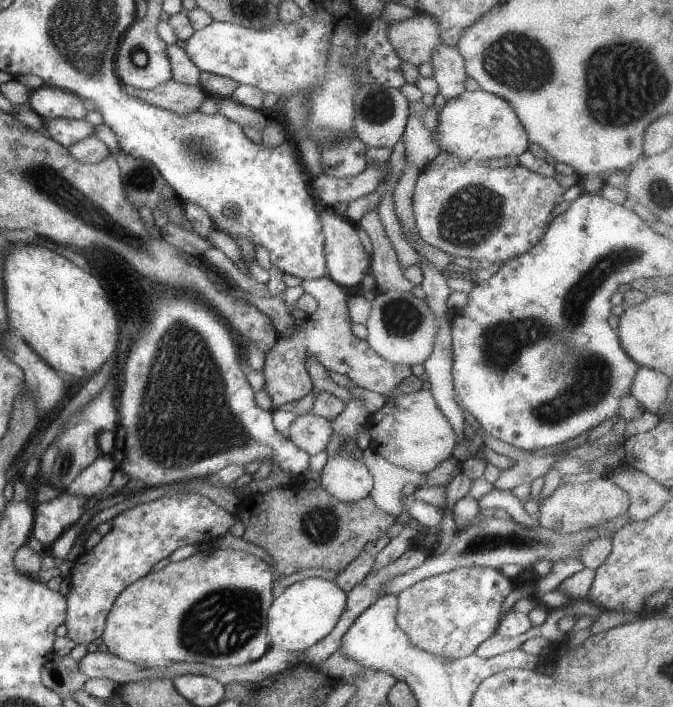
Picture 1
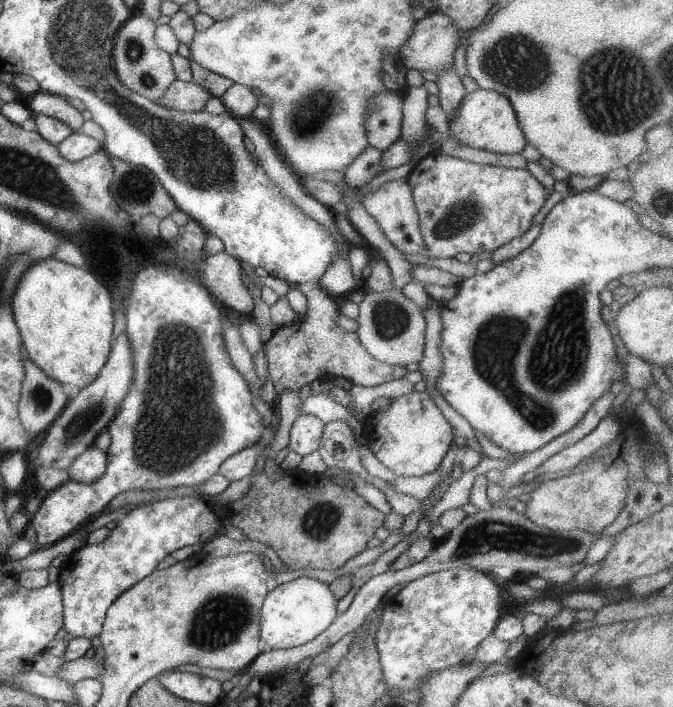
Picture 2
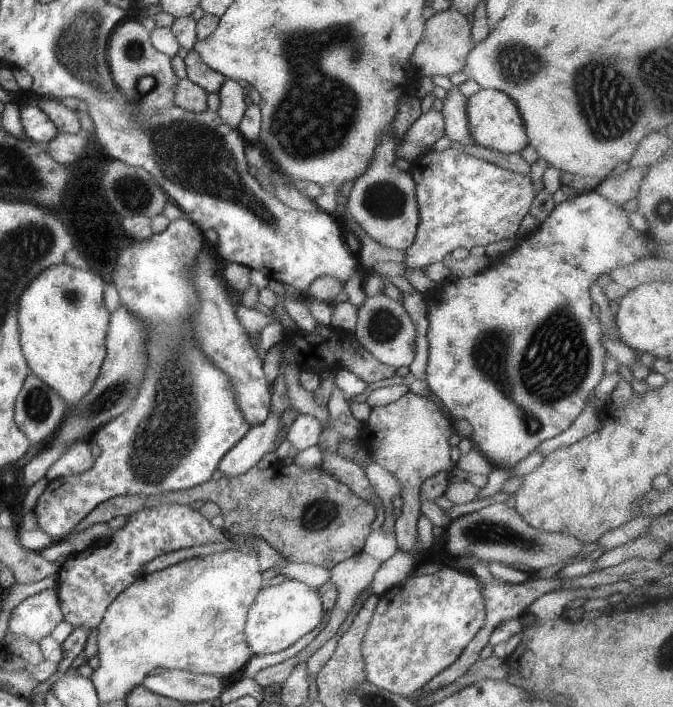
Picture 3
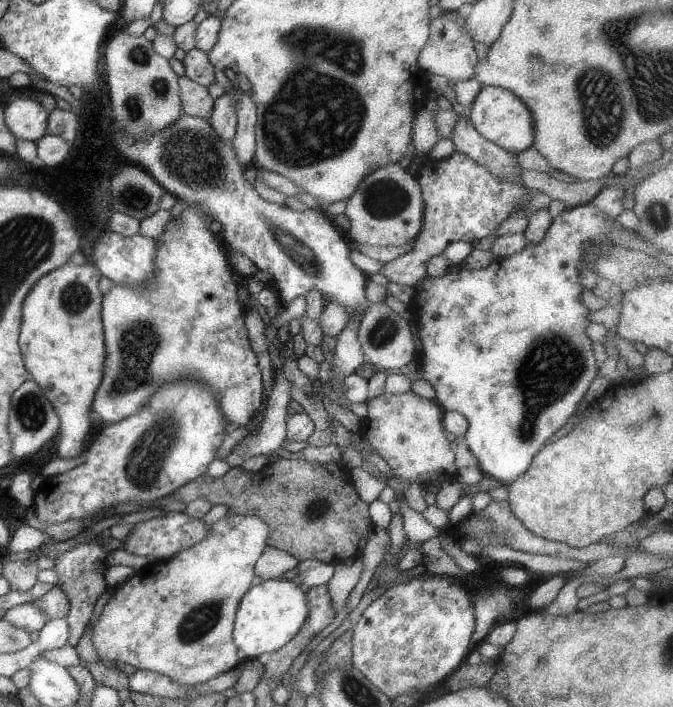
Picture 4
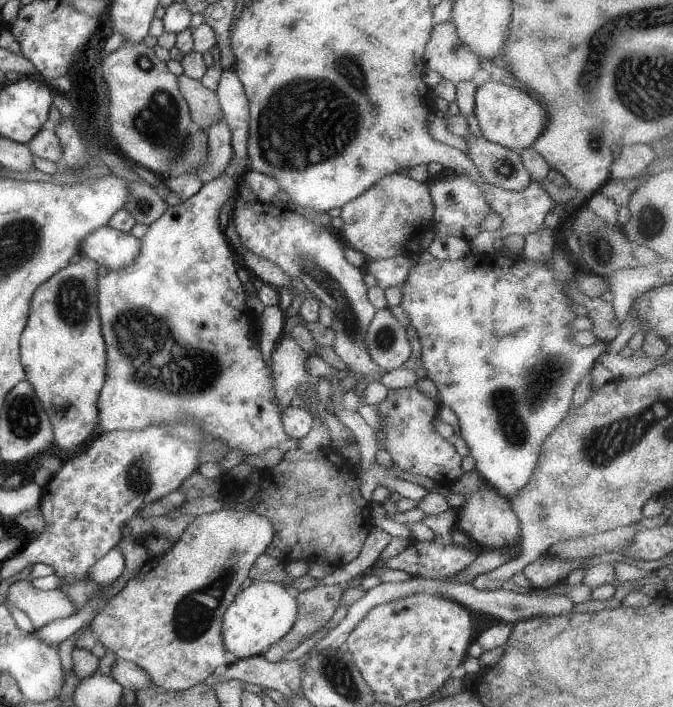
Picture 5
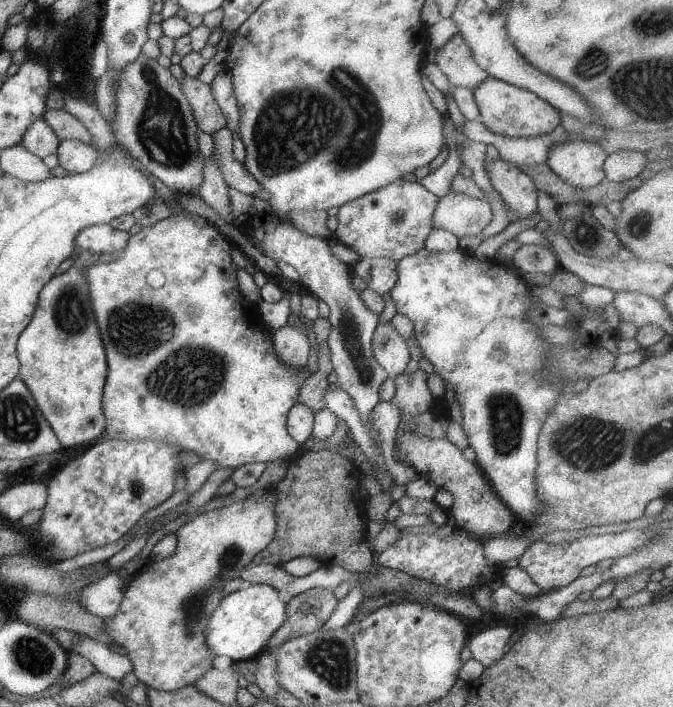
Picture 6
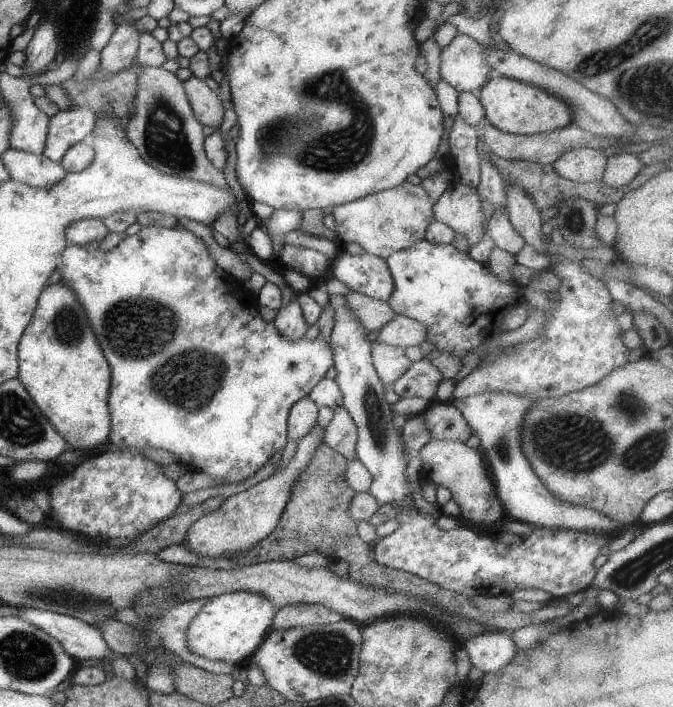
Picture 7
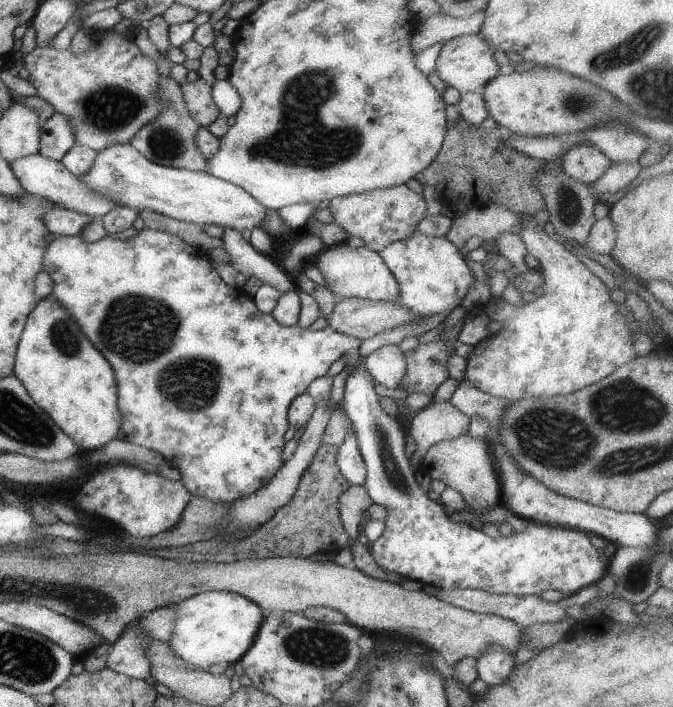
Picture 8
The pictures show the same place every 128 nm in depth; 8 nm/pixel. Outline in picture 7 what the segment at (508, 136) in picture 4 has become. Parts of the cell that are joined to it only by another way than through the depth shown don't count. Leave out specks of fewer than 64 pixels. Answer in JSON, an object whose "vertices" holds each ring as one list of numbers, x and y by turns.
{"vertices":[[493,75,489,82,478,91,478,96,485,111,485,122,516,135,536,135,550,133,566,126,575,120,572,106,564,102,560,96,554,96,538,86,519,82,514,78]]}

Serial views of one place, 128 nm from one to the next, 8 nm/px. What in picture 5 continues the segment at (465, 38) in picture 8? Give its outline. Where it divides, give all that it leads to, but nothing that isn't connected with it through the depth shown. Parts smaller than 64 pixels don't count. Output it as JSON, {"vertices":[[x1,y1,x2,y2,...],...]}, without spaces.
{"vertices":[[452,21,438,24,432,30,424,63,427,69,436,70,442,79,454,84,472,81,481,68,478,56,460,42]]}

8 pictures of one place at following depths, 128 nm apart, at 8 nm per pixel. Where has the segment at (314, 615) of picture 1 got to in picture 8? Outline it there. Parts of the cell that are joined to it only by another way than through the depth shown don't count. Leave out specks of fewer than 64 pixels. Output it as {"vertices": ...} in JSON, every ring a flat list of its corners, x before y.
{"vertices":[[206,591,178,606,174,626,164,642,177,659,204,670,211,664,236,664,252,646,265,619,259,604,230,591]]}

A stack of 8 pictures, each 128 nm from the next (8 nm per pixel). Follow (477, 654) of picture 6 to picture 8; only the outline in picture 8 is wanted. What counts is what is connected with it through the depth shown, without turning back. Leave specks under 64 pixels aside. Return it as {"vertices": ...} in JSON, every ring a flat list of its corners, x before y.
{"vertices":[[492,645,476,658,478,678,489,686,502,684,508,678,514,665,513,654,498,645]]}

